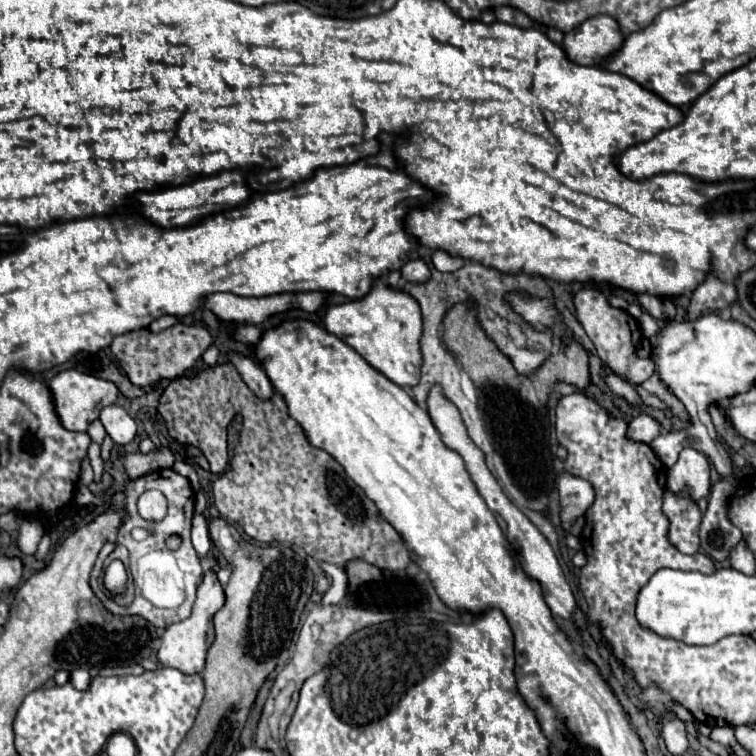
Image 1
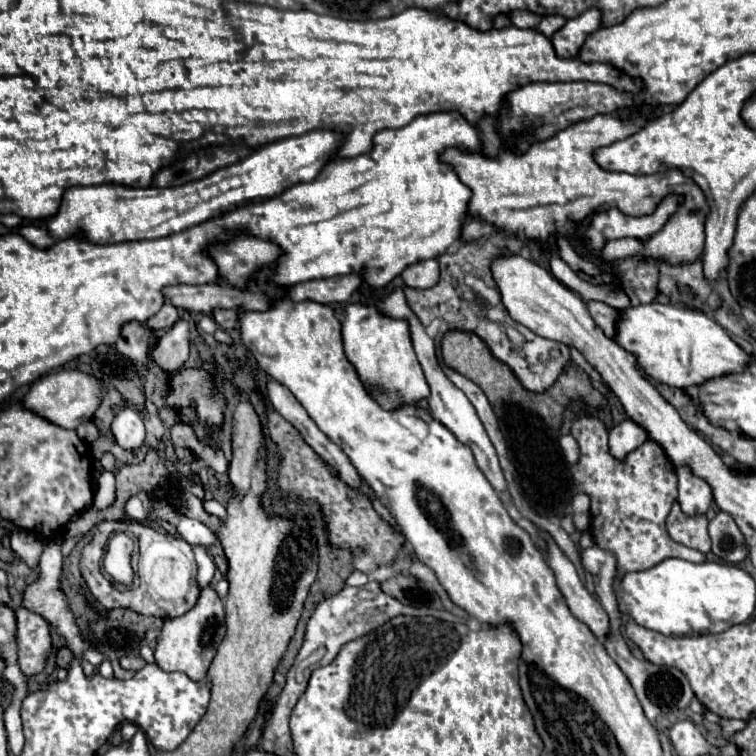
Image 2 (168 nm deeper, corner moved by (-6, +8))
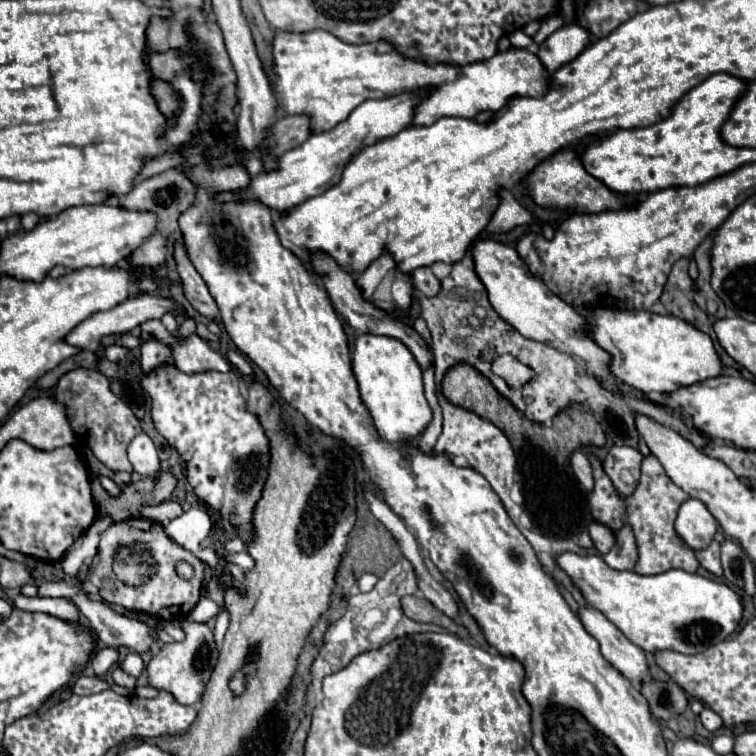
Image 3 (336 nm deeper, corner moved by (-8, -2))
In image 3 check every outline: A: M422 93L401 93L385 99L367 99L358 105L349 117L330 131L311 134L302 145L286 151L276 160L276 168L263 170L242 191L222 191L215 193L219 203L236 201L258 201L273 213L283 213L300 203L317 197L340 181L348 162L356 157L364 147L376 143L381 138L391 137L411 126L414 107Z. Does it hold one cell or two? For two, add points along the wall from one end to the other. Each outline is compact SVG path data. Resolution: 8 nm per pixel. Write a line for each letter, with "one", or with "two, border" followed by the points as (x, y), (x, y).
A: one

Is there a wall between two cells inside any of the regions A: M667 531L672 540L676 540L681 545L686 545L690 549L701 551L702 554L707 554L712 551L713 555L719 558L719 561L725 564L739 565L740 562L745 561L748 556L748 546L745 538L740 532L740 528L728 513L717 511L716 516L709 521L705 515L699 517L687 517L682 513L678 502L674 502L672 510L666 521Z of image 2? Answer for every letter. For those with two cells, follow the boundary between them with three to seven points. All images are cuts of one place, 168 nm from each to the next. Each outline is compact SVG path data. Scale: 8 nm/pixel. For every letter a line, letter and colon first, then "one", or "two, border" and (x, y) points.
A: two, border (709, 521), (707, 530), (710, 537), (711, 550)

